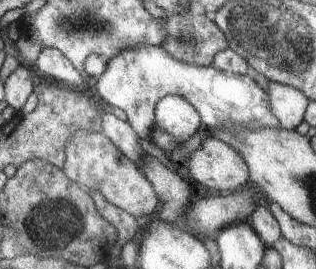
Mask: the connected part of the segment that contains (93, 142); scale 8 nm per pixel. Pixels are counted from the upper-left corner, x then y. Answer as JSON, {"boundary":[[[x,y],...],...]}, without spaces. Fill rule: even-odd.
{"boundary":[[[76,131],[71,142],[67,143],[63,170],[74,183],[90,189],[96,196],[102,195],[110,203],[136,218],[152,215],[157,211],[159,196],[143,168],[128,159],[111,139],[100,132]]]}

